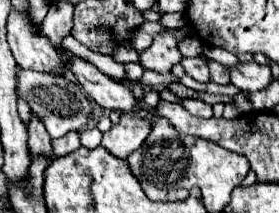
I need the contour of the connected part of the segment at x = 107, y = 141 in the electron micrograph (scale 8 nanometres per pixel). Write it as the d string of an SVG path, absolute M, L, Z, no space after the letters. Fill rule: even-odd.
M121 115L119 123L113 125L107 133L103 133L101 145L119 159L127 159L149 135L151 123L147 119L139 119L139 115Z

